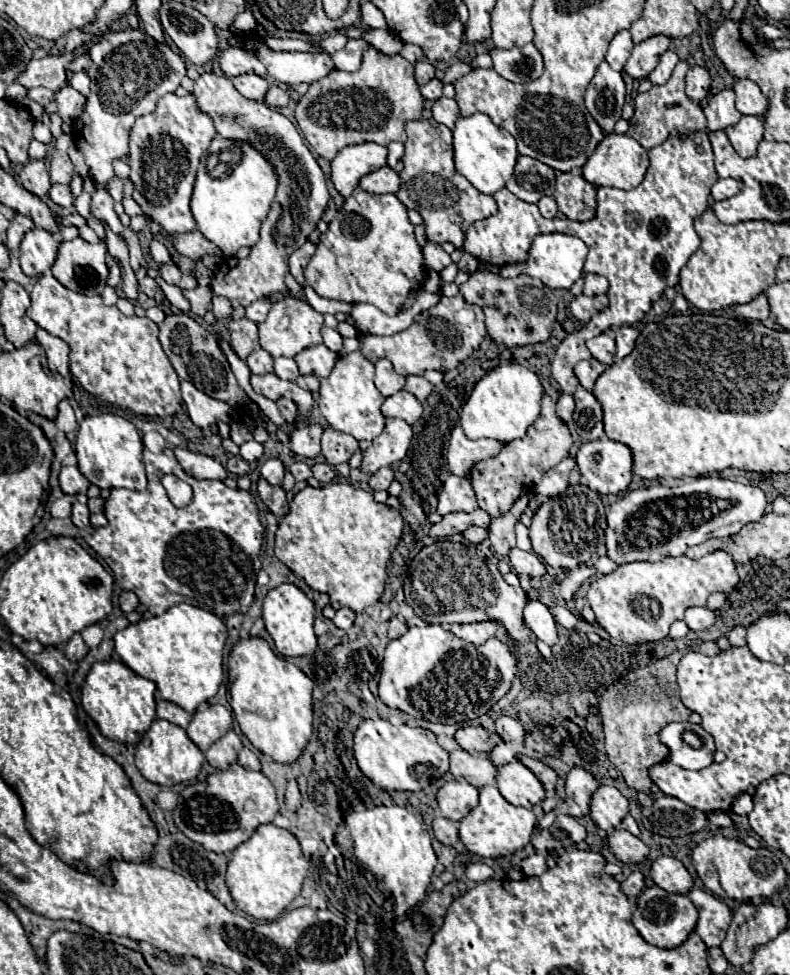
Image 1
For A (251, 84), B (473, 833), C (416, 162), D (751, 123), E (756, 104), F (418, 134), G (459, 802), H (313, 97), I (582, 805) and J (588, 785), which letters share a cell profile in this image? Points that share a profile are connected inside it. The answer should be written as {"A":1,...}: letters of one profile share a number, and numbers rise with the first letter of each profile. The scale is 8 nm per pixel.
{"A":1,"B":2,"C":3,"D":4,"E":5,"F":3,"G":6,"H":7,"I":8,"J":8}

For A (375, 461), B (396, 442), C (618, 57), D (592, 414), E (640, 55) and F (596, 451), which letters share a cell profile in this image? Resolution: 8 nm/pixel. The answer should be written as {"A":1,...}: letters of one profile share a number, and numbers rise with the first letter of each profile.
{"A":1,"B":1,"C":2,"D":3,"E":4,"F":5}

